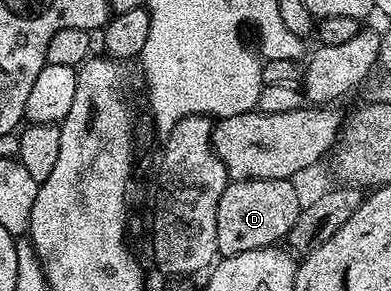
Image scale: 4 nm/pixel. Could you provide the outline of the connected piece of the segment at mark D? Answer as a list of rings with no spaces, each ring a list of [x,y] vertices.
[[[236,179],[227,183],[224,197],[220,197],[216,209],[219,256],[248,253],[252,249],[281,244],[292,225],[296,225],[300,210],[294,185],[288,179]]]

